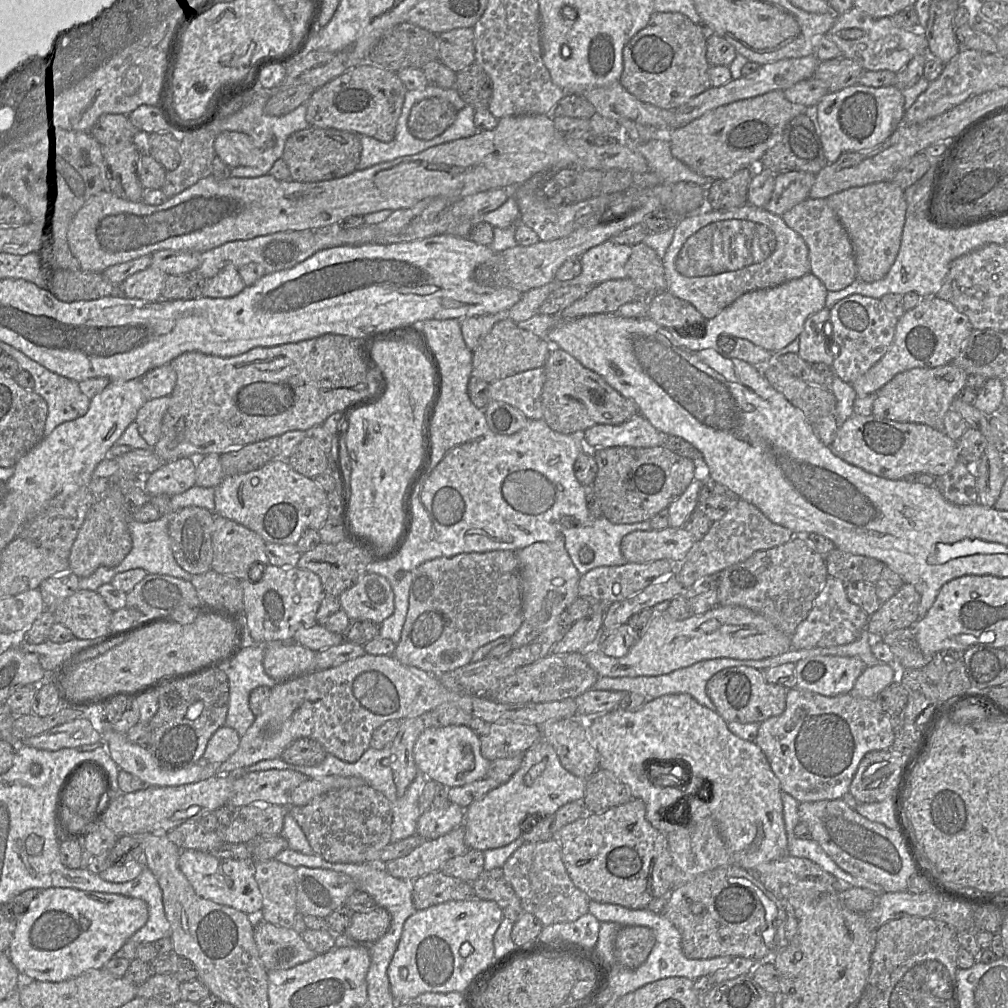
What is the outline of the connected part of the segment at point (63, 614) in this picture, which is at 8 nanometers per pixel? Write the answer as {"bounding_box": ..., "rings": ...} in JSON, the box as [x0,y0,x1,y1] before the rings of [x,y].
{"bounding_box":[50,589,114,639],"rings":[[[79,589],[50,611],[78,639],[97,639],[114,632],[109,628],[113,611],[96,591]]]}

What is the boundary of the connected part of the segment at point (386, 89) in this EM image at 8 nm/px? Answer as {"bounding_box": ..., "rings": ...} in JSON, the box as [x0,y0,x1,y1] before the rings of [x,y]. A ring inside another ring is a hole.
{"bounding_box":[305,64,407,143],"rings":[[[360,64],[316,89],[305,103],[310,127],[336,129],[388,143],[395,138],[407,89],[396,72]]]}

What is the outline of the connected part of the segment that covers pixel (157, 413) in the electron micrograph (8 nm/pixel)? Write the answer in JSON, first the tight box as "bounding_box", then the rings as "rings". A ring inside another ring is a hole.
{"bounding_box":[135,396,170,447],"rings":[[[169,396],[147,400],[139,409],[135,423],[140,436],[154,447],[161,435],[161,425],[170,401]]]}

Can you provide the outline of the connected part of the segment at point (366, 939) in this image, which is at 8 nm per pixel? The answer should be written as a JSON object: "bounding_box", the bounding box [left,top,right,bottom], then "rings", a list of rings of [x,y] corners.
{"bounding_box":[345,906,390,944],"rings":[[[379,906],[367,912],[354,912],[345,935],[360,944],[371,944],[387,932],[390,923],[389,912]]]}

